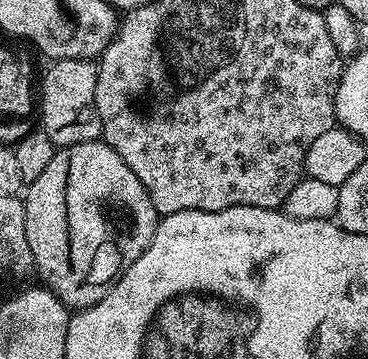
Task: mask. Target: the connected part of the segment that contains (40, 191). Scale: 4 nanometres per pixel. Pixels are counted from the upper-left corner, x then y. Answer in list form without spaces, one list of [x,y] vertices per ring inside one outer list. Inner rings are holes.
[[[101,140],[55,149],[52,160],[48,163],[48,168],[44,168],[44,172],[40,172],[40,176],[36,176],[36,180],[25,187],[24,205],[26,207],[28,248],[32,248],[32,256],[34,257],[33,269],[36,274],[38,270],[39,276],[43,278],[41,281],[44,283],[45,289],[51,290],[63,304],[74,312],[86,310],[88,307],[96,305],[100,300],[104,300],[104,296],[110,291],[110,287],[148,248],[160,221],[160,216],[156,212],[144,184],[140,184],[136,172],[132,172],[132,168],[128,168],[128,164],[124,164],[124,160],[120,160],[118,153],[107,142]]]

